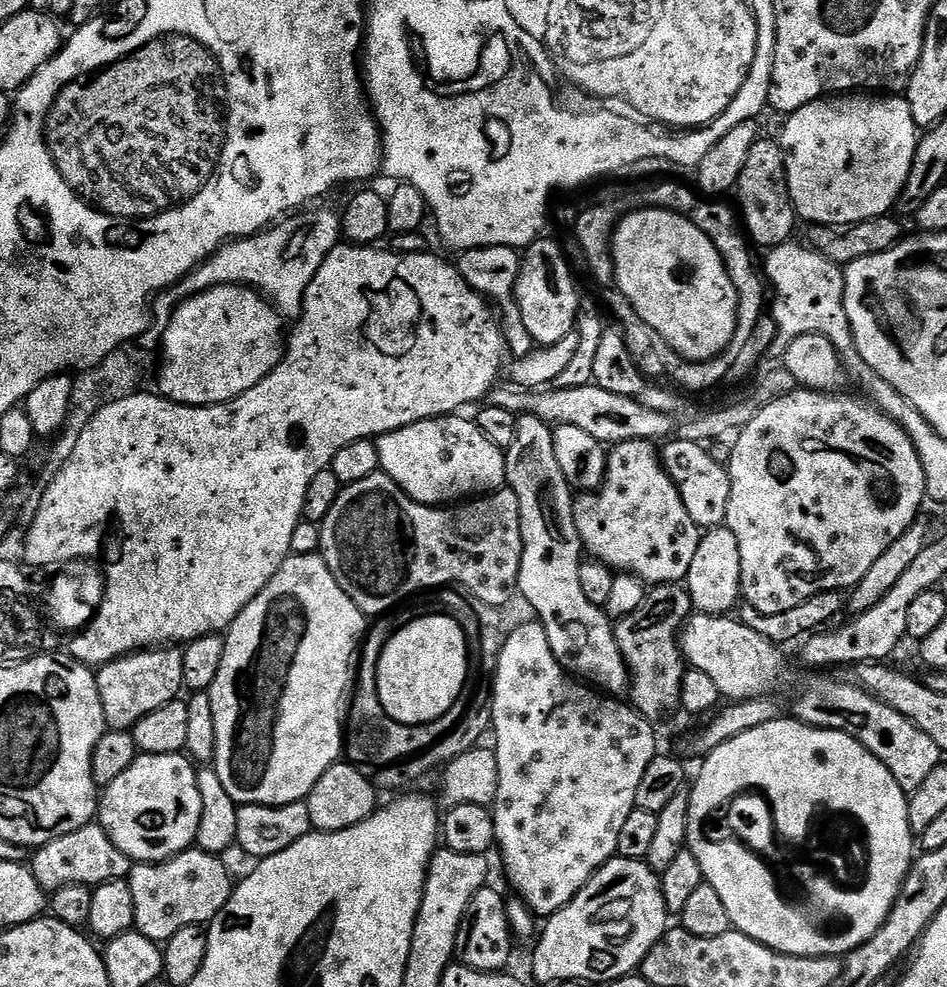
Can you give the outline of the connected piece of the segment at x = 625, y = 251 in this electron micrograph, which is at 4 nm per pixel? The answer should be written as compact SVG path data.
M639 208L636 212L629 212L627 216L622 216L619 224L615 225L612 233L612 261L616 271L615 287L620 288L621 294L628 299L628 304L636 311L637 318L642 323L649 324L657 332L655 335L667 342L679 356L686 358L691 364L701 364L704 360L713 360L718 353L726 350L726 346L734 338L736 329L738 294L734 290L734 282L720 256L720 251L716 249L714 242L710 242L703 228L694 226L694 222L690 222L685 216L679 216L677 212L667 212L661 208Z

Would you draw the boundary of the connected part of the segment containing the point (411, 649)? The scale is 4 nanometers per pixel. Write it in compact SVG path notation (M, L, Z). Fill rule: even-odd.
M453 615L422 616L393 633L377 662L378 698L399 724L432 723L447 717L468 680L470 639Z

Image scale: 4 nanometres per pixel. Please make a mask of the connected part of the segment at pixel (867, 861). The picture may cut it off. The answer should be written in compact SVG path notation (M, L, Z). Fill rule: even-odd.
M781 718L766 722L755 730L746 730L730 742L722 742L718 750L703 757L696 785L690 791L690 822L688 823L687 847L698 858L702 866L704 883L714 886L718 898L726 905L733 929L782 954L791 956L838 956L845 957L869 940L886 922L890 910L896 904L902 882L912 868L914 859L914 833L908 821L908 796L904 788L898 786L894 774L866 746L862 746L853 736L845 732L835 732L829 728L811 728L795 718Z

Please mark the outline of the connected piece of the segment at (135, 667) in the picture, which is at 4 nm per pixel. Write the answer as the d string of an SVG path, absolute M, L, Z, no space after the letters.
M156 646L151 650L137 650L120 656L109 664L99 665L96 672L98 690L102 698L104 723L111 731L126 732L133 728L146 714L166 706L177 699L184 688L182 678L183 651L176 646Z

